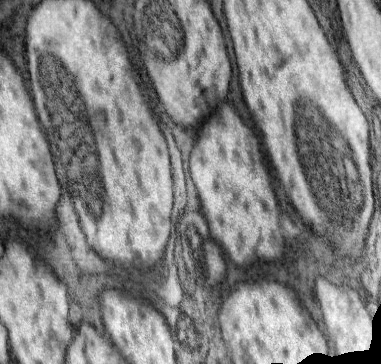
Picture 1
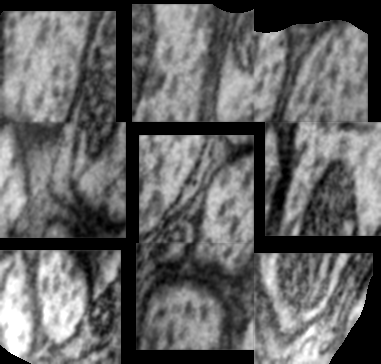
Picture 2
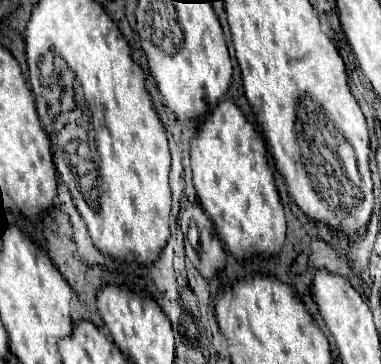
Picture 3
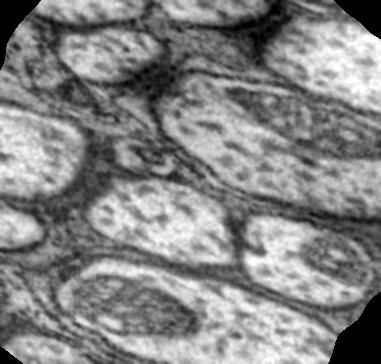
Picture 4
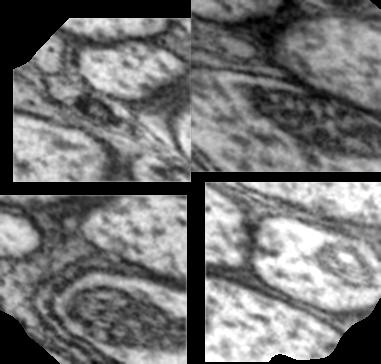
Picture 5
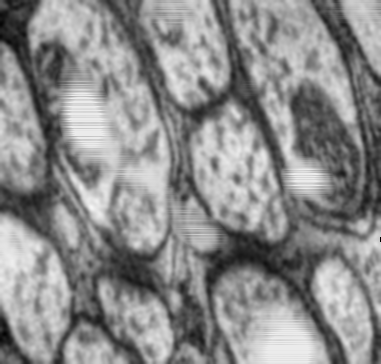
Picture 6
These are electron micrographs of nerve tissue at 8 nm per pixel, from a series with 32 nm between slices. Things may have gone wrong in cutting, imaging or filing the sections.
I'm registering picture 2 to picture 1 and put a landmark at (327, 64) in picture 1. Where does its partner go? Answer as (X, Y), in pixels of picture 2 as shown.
(380, 149)

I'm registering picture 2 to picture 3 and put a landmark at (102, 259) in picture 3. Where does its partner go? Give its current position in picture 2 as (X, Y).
(72, 194)

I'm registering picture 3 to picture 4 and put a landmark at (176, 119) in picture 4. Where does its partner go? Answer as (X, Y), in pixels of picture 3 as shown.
(149, 231)

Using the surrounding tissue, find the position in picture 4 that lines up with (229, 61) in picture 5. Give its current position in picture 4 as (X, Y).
(225, 70)

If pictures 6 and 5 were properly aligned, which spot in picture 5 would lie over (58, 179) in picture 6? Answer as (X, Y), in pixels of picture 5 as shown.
(276, 71)

